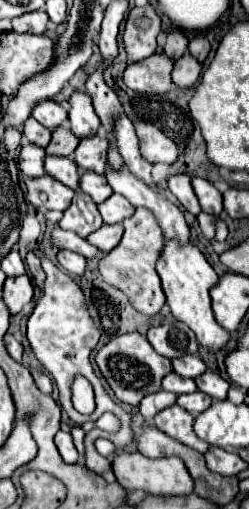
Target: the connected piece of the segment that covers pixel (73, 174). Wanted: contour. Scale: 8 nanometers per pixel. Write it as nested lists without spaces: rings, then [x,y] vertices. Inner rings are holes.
[[[46,157],[46,173],[64,183],[66,187],[78,191],[80,189],[80,169],[76,167],[72,157]]]

